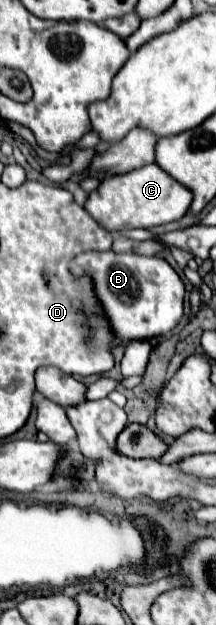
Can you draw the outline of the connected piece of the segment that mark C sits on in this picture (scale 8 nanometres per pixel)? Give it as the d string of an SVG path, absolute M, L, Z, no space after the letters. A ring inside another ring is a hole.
M156 163L144 165L124 175L114 175L104 179L102 185L90 193L84 209L108 231L134 229L134 227L156 227L182 219L192 205L192 191L182 183L176 183L164 169Z

